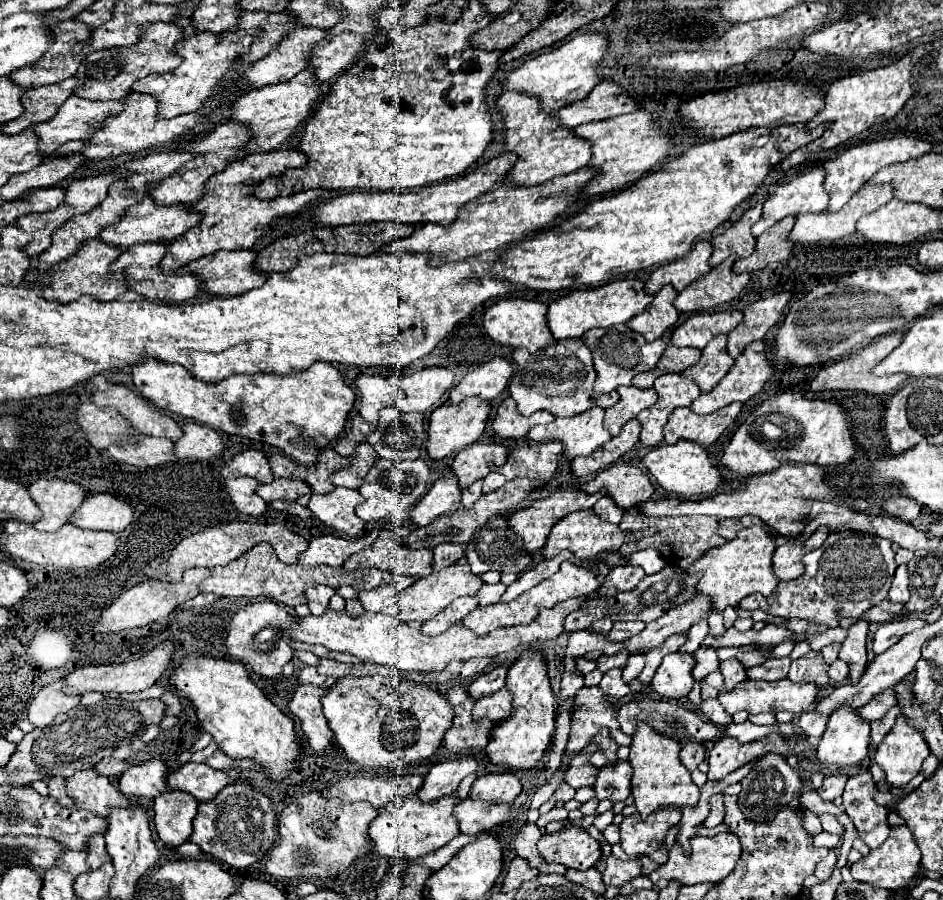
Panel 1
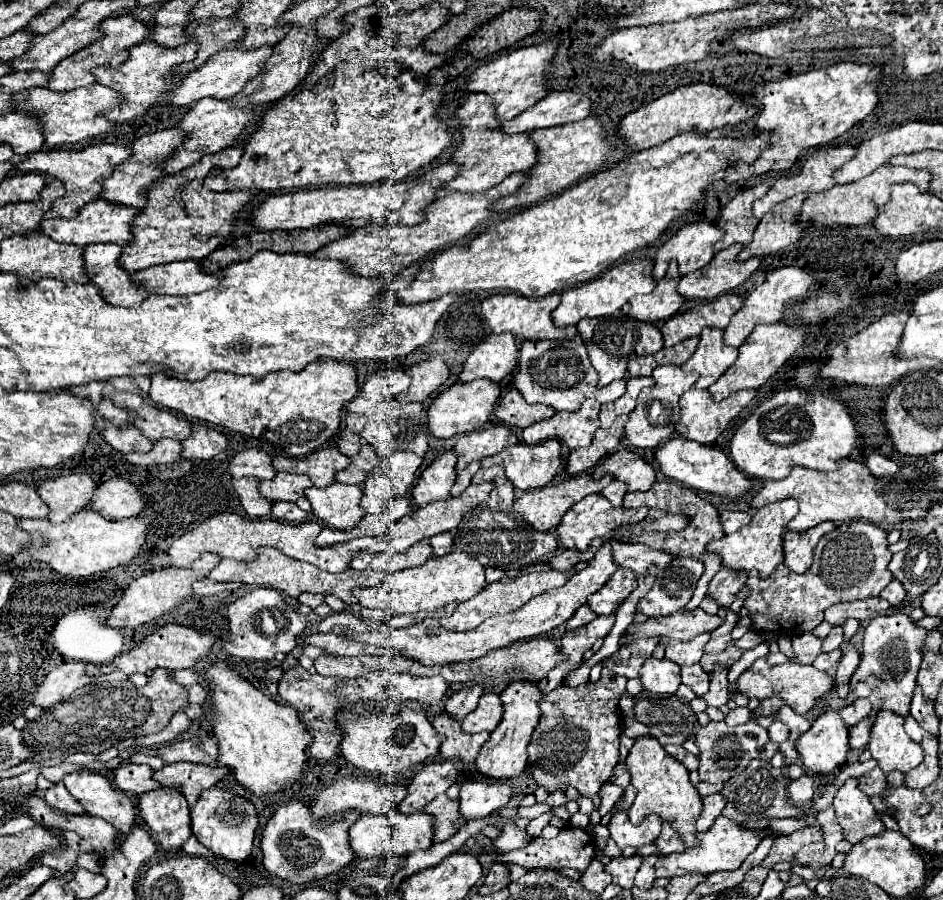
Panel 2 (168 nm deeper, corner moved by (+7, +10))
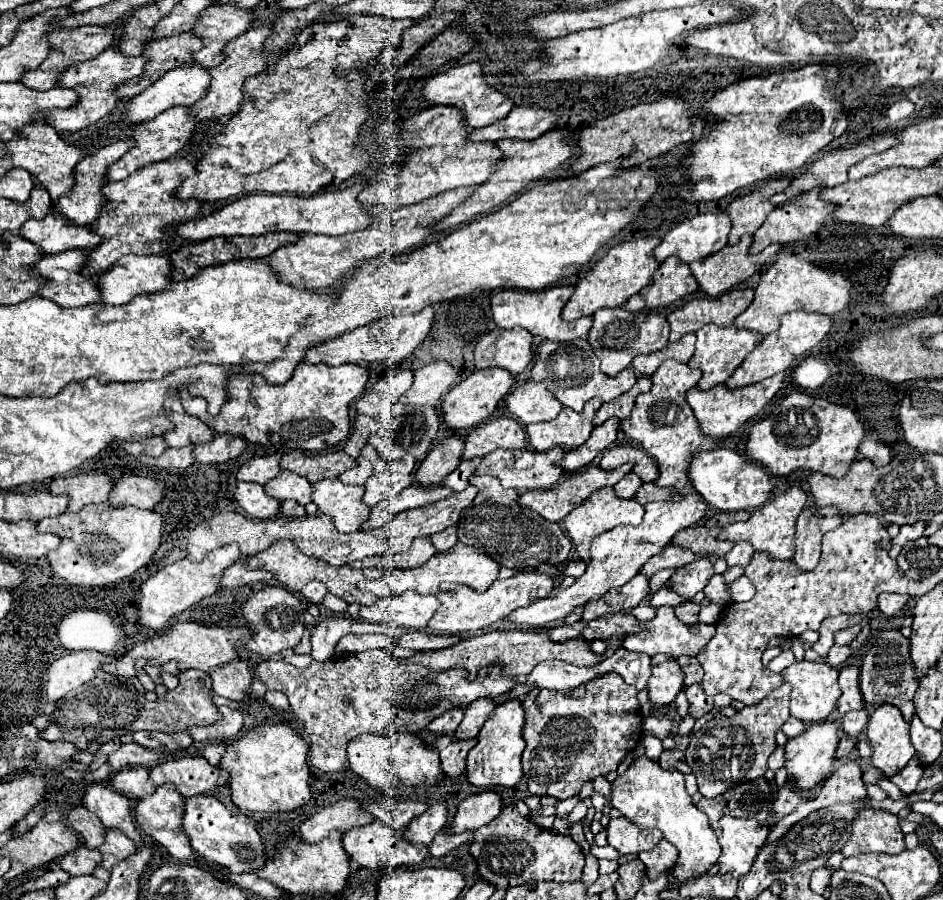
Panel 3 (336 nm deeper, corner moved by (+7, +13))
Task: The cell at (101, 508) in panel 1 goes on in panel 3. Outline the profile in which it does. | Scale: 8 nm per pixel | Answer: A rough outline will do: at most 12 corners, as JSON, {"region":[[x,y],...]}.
{"region":[[121,477],[109,503],[153,509],[165,495],[165,483]]}

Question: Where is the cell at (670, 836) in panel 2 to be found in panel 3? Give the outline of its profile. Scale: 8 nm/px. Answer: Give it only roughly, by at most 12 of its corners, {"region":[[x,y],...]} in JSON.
{"region":[[663,839],[657,849],[641,853],[647,877],[655,881],[677,861],[677,849]]}

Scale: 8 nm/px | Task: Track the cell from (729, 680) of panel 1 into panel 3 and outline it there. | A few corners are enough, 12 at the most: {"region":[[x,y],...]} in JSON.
{"region":[[699,685],[685,689],[689,713],[699,719],[731,705],[725,693],[705,695]]}

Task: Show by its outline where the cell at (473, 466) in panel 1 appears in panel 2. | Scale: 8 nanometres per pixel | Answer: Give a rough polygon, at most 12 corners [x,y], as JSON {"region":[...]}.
{"region":[[503,426],[463,434],[453,446],[455,470],[519,442]]}

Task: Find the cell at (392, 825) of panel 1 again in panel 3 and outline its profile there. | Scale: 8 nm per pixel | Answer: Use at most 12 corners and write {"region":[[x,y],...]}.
{"region":[[381,821],[343,835],[351,861],[367,869],[419,865],[425,845]]}

